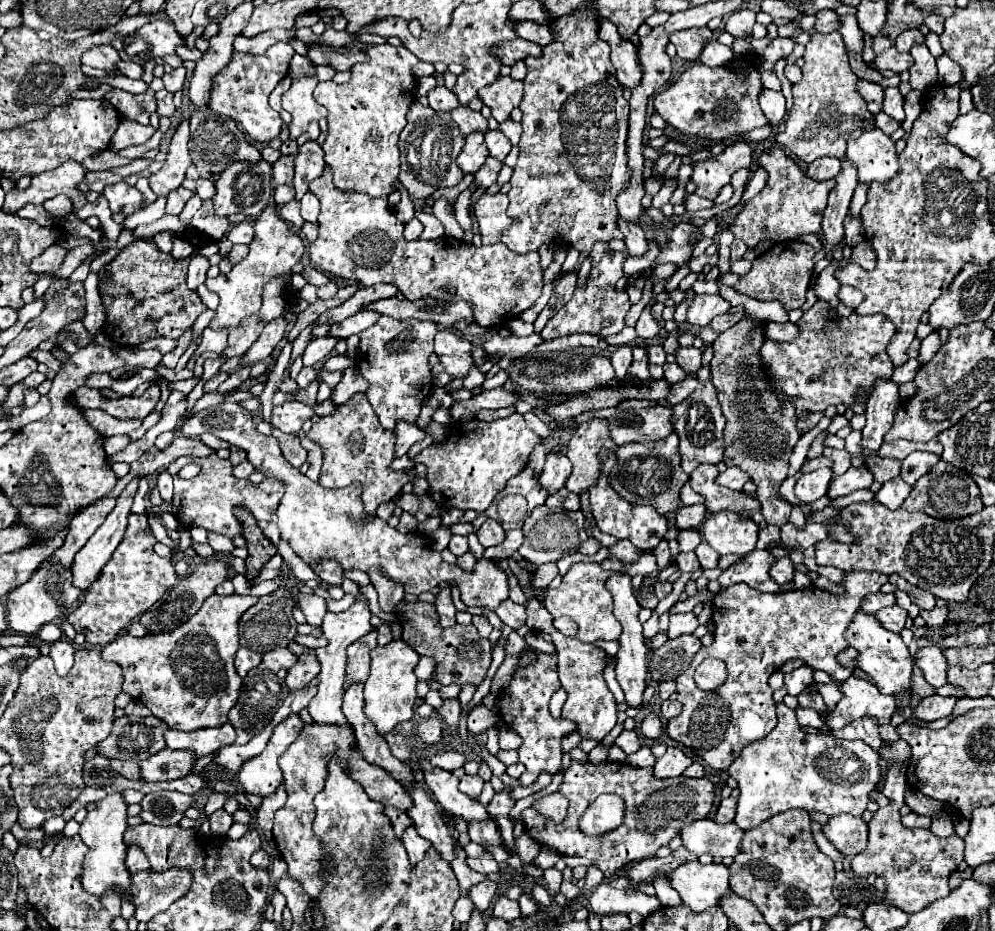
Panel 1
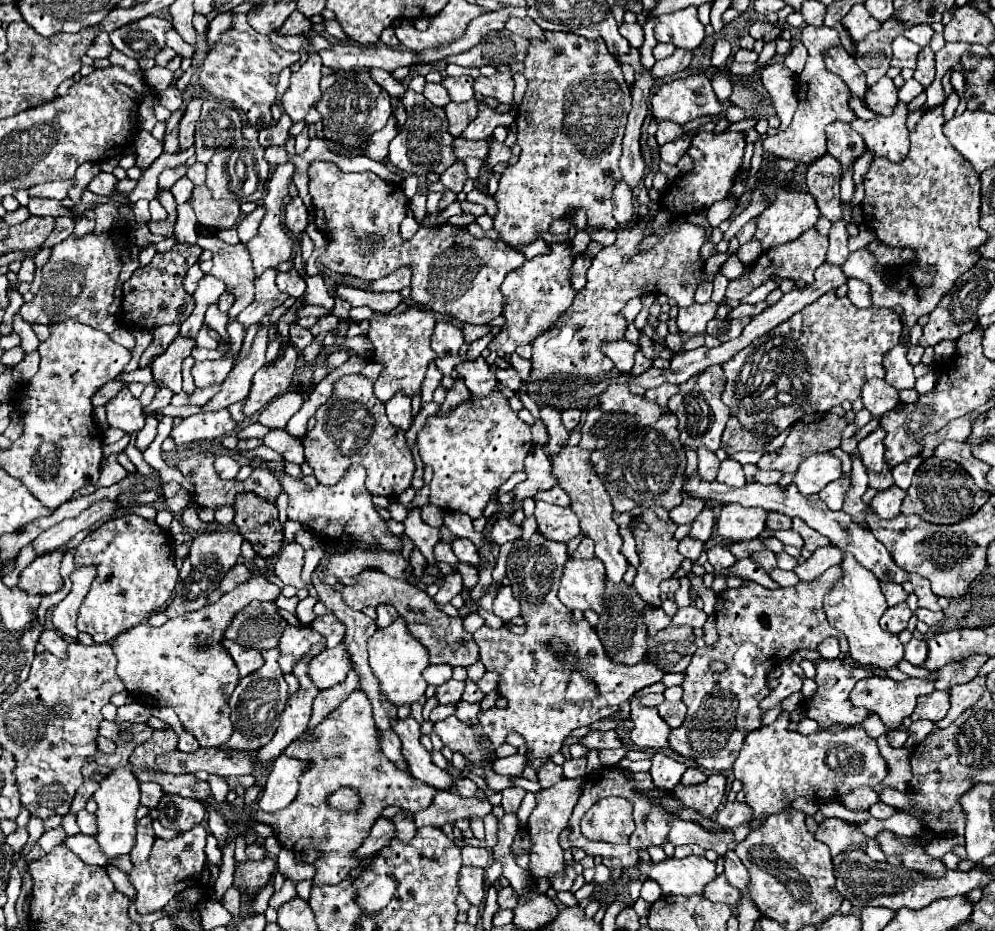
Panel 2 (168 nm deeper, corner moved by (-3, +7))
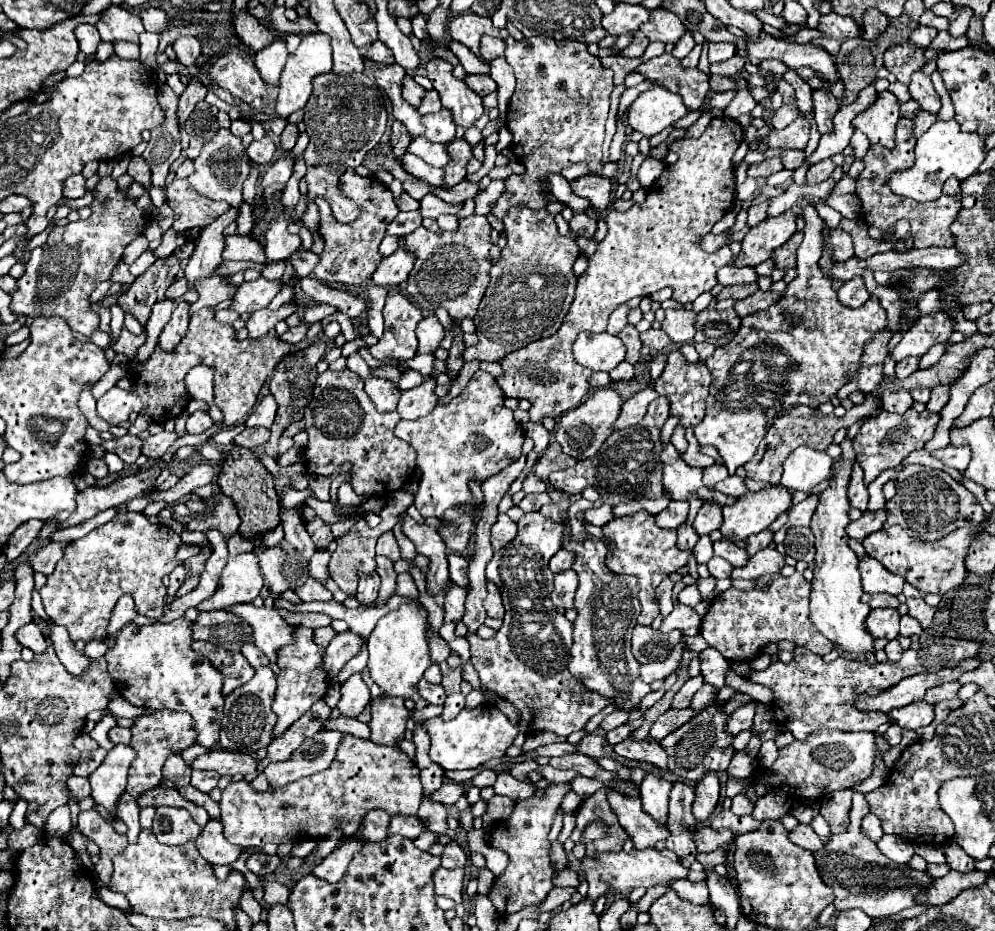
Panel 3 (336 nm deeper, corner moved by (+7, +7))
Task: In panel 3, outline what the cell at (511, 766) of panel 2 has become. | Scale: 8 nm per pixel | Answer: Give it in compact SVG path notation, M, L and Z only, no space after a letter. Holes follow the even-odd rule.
M480 770L480 772L472 778L472 784L478 786L478 788L492 786L494 782L496 782L496 772L494 772L494 770Z

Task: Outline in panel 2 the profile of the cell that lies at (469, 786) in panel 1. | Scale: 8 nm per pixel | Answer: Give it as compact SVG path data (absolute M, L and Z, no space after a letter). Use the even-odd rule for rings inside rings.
M460 778L460 780L456 782L456 792L458 792L460 796L470 798L470 796L476 794L476 790L478 790L478 786L476 786L470 778Z

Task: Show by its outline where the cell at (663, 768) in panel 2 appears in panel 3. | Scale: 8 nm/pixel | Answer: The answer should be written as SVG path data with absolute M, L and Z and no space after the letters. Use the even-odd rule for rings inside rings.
M648 772L640 784L640 798L644 804L644 810L654 818L666 824L668 820L668 794L670 794L672 782L660 778L656 772Z

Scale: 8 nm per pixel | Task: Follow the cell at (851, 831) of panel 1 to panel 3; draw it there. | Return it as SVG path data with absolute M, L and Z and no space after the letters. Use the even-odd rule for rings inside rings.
M798 824L792 832L790 832L792 842L796 842L798 846L810 850L810 852L818 852L820 848L824 848L822 838L812 830L810 824Z

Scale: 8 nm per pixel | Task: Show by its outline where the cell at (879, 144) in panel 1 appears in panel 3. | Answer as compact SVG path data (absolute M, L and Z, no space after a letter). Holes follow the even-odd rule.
M884 90L878 94L878 100L872 104L872 108L858 114L852 124L854 128L862 130L872 144L894 148L894 130L900 118L898 110L898 98L892 92Z

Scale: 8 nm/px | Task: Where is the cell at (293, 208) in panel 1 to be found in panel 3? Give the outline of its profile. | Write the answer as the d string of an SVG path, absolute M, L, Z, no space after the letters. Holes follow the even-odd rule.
M296 250L290 256L290 262L292 262L296 274L300 278L304 278L304 276L310 276L312 274L312 270L314 270L314 266L318 262L318 254L314 254L312 250Z

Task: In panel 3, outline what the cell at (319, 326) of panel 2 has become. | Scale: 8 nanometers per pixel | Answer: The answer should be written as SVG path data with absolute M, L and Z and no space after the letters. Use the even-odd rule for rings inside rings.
M302 322L302 324L300 324L300 326L296 326L296 328L288 328L288 330L282 334L282 340L286 340L286 342L292 342L292 344L300 342L300 340L306 336L306 332L308 332L308 326L310 326L310 324Z

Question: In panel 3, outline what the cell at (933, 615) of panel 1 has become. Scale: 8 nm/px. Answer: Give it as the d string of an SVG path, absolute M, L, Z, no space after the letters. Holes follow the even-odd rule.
M902 616L902 620L900 620L900 634L902 636L914 636L914 634L922 634L922 628L920 628L920 624L912 618L912 616Z

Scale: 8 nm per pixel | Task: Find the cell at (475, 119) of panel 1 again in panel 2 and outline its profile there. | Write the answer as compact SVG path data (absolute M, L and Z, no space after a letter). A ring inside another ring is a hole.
M470 100L470 102L462 102L462 104L446 104L444 106L444 112L446 112L446 118L448 118L448 124L450 124L450 132L454 138L458 138L466 126L476 118L478 114L478 108L476 108L476 102Z

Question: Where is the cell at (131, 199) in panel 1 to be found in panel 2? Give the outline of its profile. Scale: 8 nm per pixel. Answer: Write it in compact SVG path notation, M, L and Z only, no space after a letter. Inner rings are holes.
M100 172L98 176L92 178L92 182L88 184L88 190L94 192L94 194L100 194L100 196L112 196L116 182L118 182L118 180L116 180L112 174Z

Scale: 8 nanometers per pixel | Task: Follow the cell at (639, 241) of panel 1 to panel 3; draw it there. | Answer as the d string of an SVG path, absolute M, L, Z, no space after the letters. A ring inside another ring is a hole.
M580 176L570 182L576 196L588 198L598 214L604 214L612 206L612 178L606 176Z

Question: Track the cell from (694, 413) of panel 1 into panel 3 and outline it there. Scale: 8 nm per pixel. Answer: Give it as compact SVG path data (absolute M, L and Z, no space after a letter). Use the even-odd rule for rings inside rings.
M670 352L668 354L668 364L662 372L662 376L654 382L654 390L670 400L670 416L676 416L680 426L684 428L694 428L696 424L702 422L706 414L706 398L708 398L708 386L710 386L710 370L706 364L690 364L684 360L680 352Z

